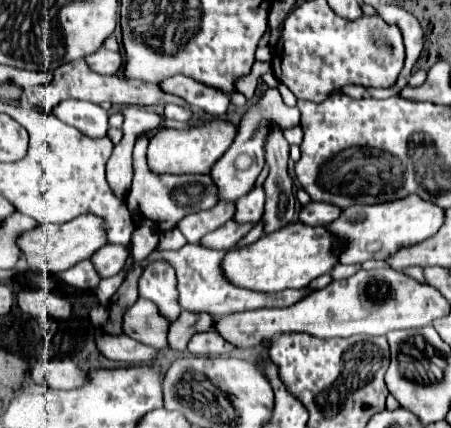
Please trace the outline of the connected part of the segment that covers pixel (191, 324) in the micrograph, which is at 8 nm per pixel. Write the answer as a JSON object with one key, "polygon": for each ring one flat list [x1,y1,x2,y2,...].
{"polygon":[[184,310,178,320,174,320,170,324,170,332,168,332,168,342,174,350,180,350,184,352,190,338,196,334,196,332,206,332,214,326,214,318,206,312,188,312]]}

